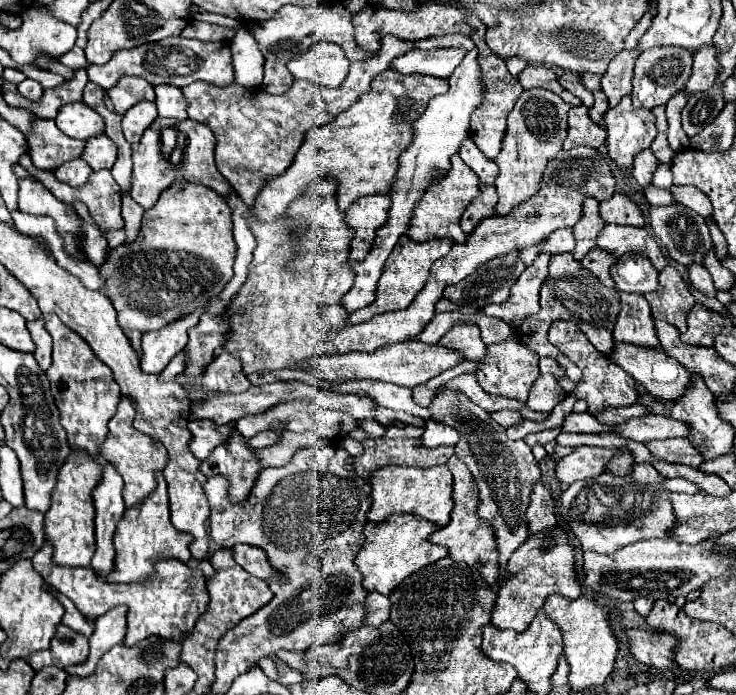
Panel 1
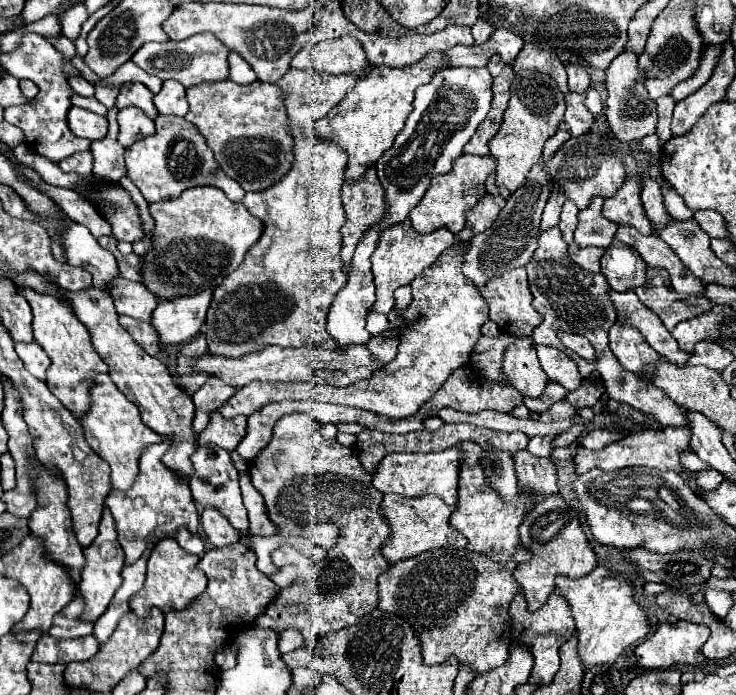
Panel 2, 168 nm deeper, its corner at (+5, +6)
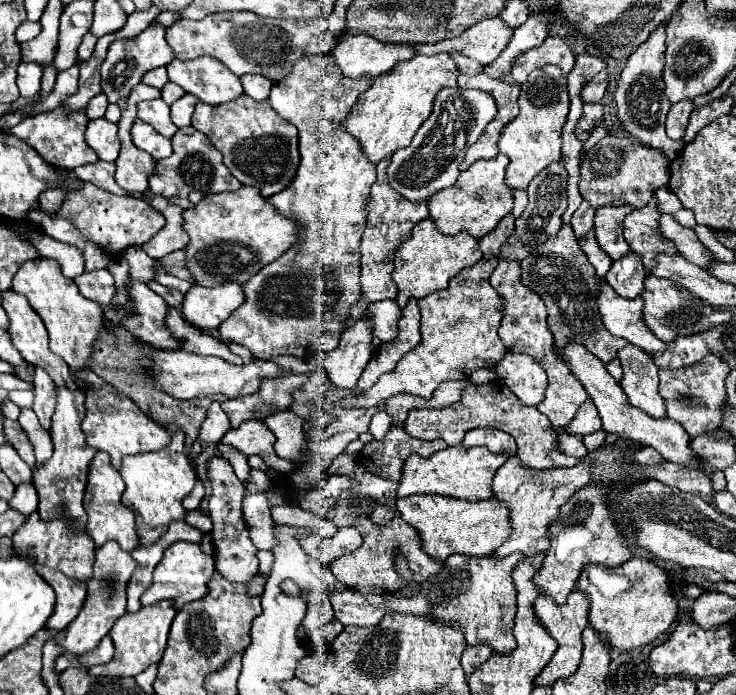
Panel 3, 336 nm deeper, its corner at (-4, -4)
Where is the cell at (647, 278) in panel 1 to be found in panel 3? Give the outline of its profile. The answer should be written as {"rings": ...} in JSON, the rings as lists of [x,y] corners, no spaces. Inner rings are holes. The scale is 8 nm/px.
{"rings":[[[628,252],[624,258],[612,262],[612,268],[606,274],[606,282],[622,298],[628,300],[642,294],[644,280],[646,280],[646,268],[642,264],[642,258],[636,252]]]}

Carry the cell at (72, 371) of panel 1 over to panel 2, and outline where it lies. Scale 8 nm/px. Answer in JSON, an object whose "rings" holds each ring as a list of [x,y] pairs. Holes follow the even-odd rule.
{"rings":[[[17,286],[17,290],[27,298],[33,310],[35,342],[51,358],[51,366],[47,370],[47,386],[69,412],[81,418],[91,406],[89,388],[95,384],[93,378],[101,372],[107,372],[107,364],[99,358],[97,350],[93,350],[87,326],[79,322],[79,318],[73,314],[73,308],[69,306],[69,302],[65,302],[65,298],[57,298],[53,294],[39,294],[33,288],[25,286]]]}

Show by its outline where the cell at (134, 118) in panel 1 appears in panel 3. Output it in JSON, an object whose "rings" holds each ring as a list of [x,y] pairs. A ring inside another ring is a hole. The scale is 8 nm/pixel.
{"rings":[[[136,120],[132,124],[132,142],[136,144],[136,148],[146,150],[156,160],[172,154],[170,140],[160,136],[148,122],[142,122],[142,120]]]}

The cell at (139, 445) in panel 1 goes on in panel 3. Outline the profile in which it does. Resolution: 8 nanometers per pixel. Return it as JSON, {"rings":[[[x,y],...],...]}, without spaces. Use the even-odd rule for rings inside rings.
{"rings":[[[92,370],[82,372],[82,376],[78,378],[90,382],[86,390],[86,416],[82,420],[82,432],[86,434],[86,442],[98,450],[108,452],[110,462],[116,470],[120,470],[124,456],[150,452],[152,448],[166,448],[170,444],[172,436],[154,420],[150,420],[126,394],[104,382]]]}

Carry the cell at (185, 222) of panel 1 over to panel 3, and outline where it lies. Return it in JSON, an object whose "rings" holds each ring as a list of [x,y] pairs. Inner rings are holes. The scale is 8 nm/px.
{"rings":[[[242,186],[236,192],[220,192],[202,198],[194,208],[182,212],[182,228],[190,242],[186,244],[186,268],[196,286],[214,288],[226,282],[244,284],[266,264],[282,256],[298,234],[294,220],[278,216],[266,204],[256,188]]]}

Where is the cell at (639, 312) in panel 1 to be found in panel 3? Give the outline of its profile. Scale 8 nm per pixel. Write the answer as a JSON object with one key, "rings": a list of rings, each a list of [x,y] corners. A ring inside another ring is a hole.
{"rings":[[[626,344],[618,358],[624,370],[620,386],[628,402],[654,418],[666,416],[666,400],[658,392],[658,366],[654,358],[634,344]]]}

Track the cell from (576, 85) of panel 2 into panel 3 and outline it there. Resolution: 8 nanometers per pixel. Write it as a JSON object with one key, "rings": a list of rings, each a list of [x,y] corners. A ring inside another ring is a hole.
{"rings":[[[598,74],[594,80],[588,80],[582,86],[582,100],[584,102],[602,102],[602,96],[606,92],[606,86],[608,86],[606,76]]]}

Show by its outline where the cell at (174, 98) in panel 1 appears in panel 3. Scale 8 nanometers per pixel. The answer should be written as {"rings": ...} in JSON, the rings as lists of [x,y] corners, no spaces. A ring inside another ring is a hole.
{"rings":[[[184,94],[180,100],[176,100],[174,104],[170,104],[170,118],[172,118],[172,122],[178,128],[190,126],[196,102],[198,102],[198,98],[194,94]]]}

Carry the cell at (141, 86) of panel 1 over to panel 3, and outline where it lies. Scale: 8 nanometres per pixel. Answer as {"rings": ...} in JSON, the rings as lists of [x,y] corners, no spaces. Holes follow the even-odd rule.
{"rings":[[[160,98],[138,104],[138,118],[148,122],[150,126],[154,126],[158,130],[158,134],[162,134],[166,138],[172,138],[174,132],[178,130],[172,124],[172,120],[170,120],[170,108],[168,108],[168,104],[164,104]]]}

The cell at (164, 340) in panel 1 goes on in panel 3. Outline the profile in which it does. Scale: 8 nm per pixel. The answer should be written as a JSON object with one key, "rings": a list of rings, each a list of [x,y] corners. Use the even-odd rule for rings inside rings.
{"rings":[[[234,282],[216,288],[192,286],[184,294],[182,314],[184,320],[200,332],[214,332],[220,322],[226,320],[238,304],[242,304],[242,300],[242,288]]]}

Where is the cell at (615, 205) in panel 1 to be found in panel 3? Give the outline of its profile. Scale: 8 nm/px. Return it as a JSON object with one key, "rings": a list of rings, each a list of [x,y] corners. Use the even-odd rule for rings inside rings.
{"rings":[[[652,194],[650,202],[644,208],[632,210],[624,220],[624,238],[630,244],[630,250],[642,256],[646,270],[654,266],[654,256],[658,252],[676,252],[670,240],[662,240],[662,234],[658,232],[658,216],[660,210],[656,194]]]}

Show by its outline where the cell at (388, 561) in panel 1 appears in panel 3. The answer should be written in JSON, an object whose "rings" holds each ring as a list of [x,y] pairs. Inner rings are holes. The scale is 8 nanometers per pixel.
{"rings":[[[408,496],[406,500],[396,500],[400,518],[418,530],[422,550],[434,560],[446,560],[452,554],[466,554],[474,558],[490,556],[498,544],[510,536],[510,522],[504,504],[496,500],[482,502],[462,502],[450,500],[446,496]]]}

